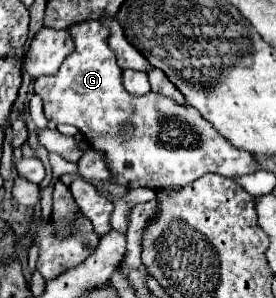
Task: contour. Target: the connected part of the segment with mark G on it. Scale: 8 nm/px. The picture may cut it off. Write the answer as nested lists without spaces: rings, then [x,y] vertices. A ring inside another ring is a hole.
[[[100,21],[74,23],[68,27],[68,33],[72,35],[76,49],[64,59],[56,75],[34,79],[34,91],[44,101],[44,115],[48,121],[78,127],[92,149],[104,155],[116,185],[122,185],[128,191],[140,187],[160,191],[192,183],[204,173],[244,177],[260,169],[254,155],[236,149],[212,123],[198,115],[194,107],[178,105],[174,99],[158,93],[140,97],[130,95],[122,85],[122,69],[116,63],[116,55],[106,43],[110,31],[106,31]],[[124,121],[136,125],[136,135],[130,141],[118,137],[118,127]]]

